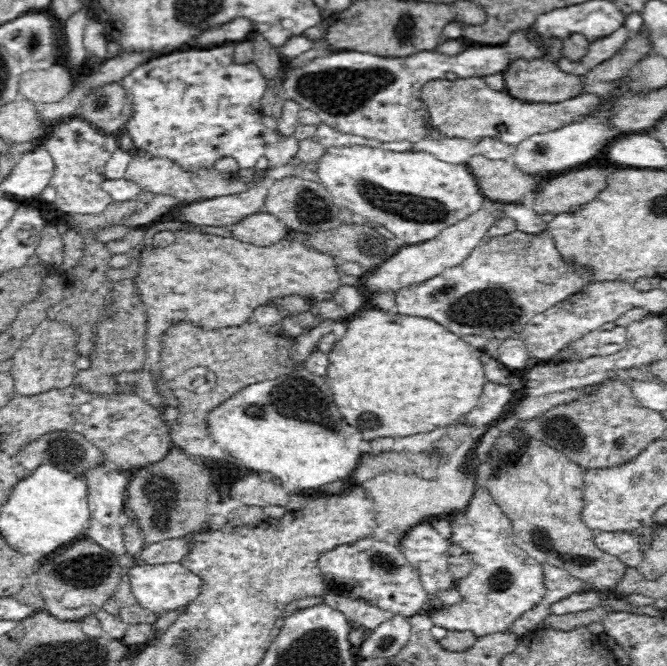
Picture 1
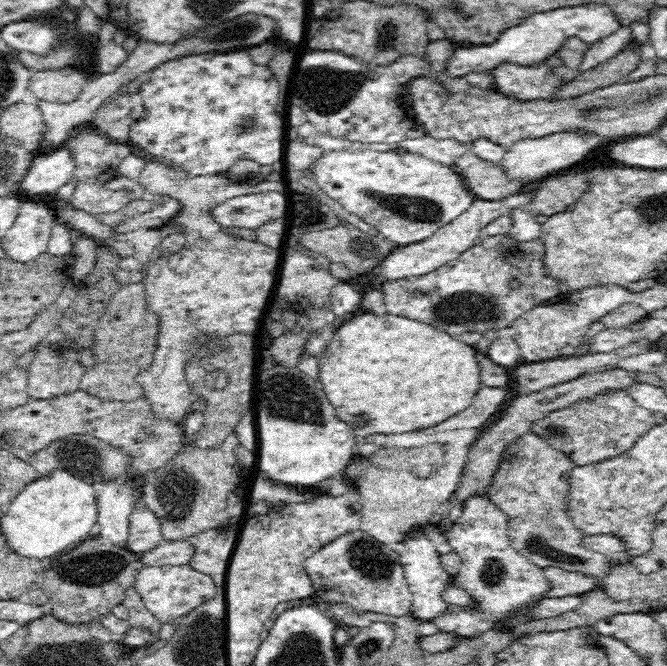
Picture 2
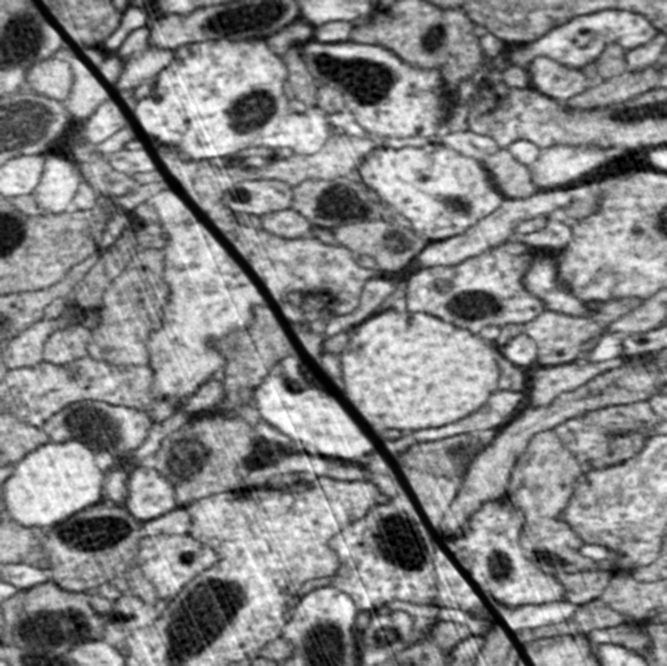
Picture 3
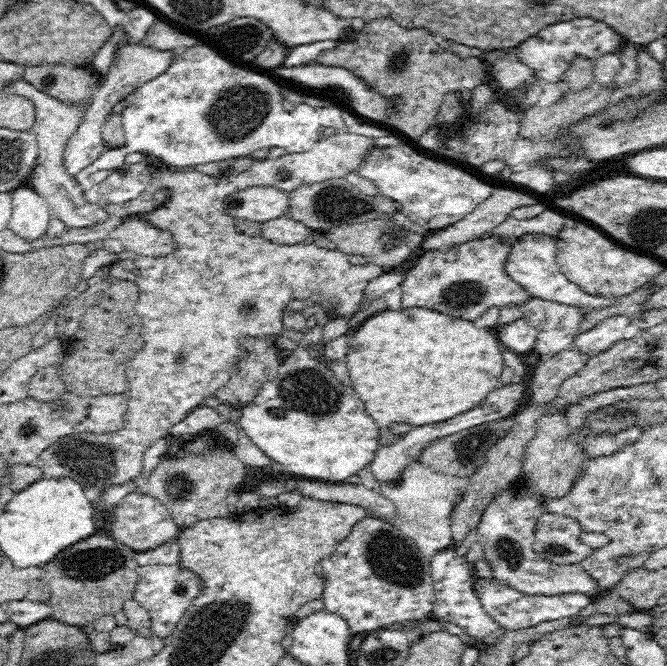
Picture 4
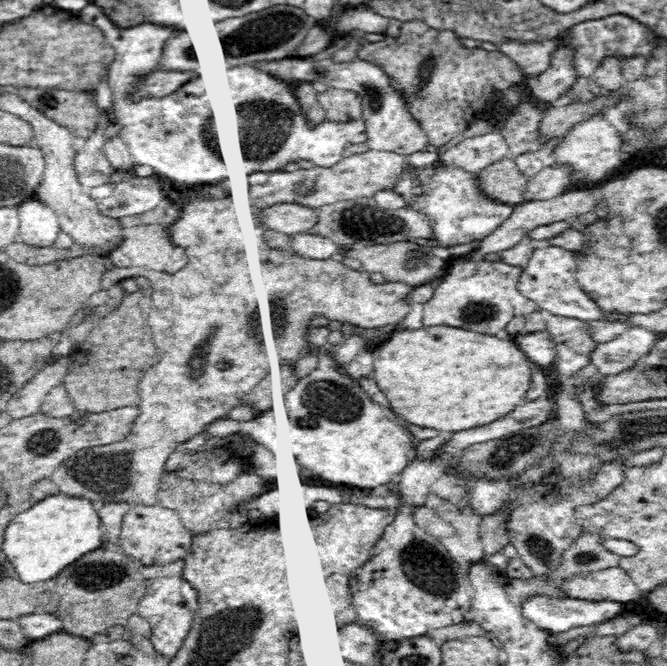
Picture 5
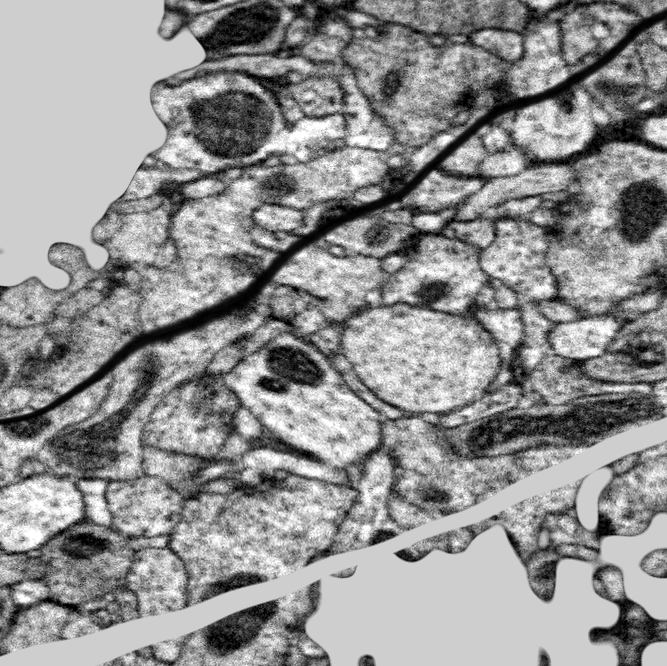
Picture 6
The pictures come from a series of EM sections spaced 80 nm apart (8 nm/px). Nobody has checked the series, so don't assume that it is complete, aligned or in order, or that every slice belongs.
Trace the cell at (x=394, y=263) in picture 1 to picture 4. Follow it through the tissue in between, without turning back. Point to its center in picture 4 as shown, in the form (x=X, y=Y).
(x=506, y=199)

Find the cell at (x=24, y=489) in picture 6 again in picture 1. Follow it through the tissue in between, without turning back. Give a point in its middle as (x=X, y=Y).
(x=48, y=509)

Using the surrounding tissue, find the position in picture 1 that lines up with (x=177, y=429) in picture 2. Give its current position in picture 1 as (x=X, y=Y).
(x=165, y=428)

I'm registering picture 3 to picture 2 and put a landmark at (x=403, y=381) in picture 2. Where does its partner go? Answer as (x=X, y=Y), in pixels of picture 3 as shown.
(x=417, y=378)

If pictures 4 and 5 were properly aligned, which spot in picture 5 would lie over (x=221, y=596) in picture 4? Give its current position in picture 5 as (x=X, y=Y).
(x=222, y=608)

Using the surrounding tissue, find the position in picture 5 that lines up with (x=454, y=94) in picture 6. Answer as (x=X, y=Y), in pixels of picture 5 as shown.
(x=479, y=99)

